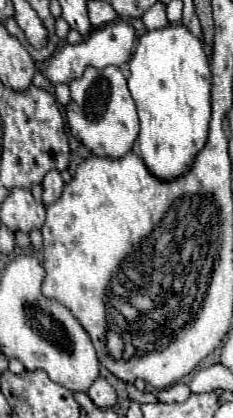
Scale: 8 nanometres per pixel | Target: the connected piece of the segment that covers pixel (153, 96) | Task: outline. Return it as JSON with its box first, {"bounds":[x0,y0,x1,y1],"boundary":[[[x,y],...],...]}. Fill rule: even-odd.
{"bounds":[128,26,212,178],"boundary":[[[184,26],[146,32],[132,54],[128,88],[140,116],[140,154],[156,178],[178,178],[190,170],[208,138],[212,74],[202,42]]]}

